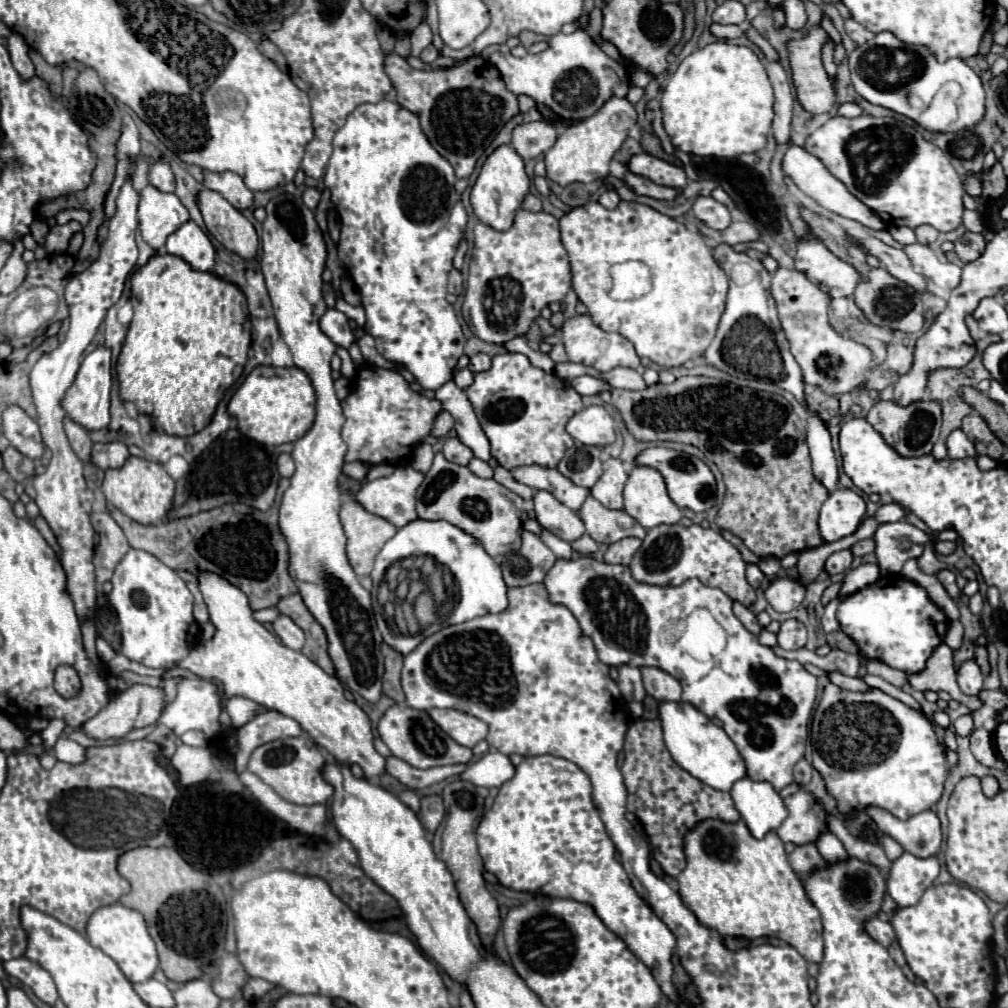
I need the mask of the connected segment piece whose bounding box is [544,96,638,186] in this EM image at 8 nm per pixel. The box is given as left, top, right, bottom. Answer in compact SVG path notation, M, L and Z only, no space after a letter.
M612 96L604 102L604 106L596 114L592 114L584 122L574 122L569 125L557 123L556 142L544 156L546 178L560 186L568 186L572 182L588 184L588 182L606 178L610 174L608 172L610 160L628 138L628 132L636 124L636 118L638 114L634 110L634 104L628 102L628 98Z

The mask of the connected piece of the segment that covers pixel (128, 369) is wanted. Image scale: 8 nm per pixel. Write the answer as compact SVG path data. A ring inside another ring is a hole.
M156 254L138 268L130 278L134 318L130 322L120 360L116 364L122 400L136 404L140 414L148 414L154 426L168 434L194 434L210 422L216 404L226 388L240 378L248 360L252 342L252 324L248 318L248 302L244 292L232 282L218 278L212 272L194 270L186 260L172 254Z

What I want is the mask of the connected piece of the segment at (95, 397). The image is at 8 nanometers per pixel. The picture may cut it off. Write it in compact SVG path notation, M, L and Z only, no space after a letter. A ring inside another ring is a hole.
M102 346L90 352L82 360L78 376L70 386L70 390L66 392L66 398L62 404L66 414L74 422L86 426L88 430L100 430L110 424L110 392L112 392L112 352L110 348Z

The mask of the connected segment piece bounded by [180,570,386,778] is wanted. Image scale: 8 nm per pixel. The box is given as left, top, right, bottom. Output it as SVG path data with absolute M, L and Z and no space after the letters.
M200 570L198 572L198 588L202 592L202 598L206 602L208 608L208 616L210 622L214 624L214 636L206 642L200 642L180 664L182 668L190 670L192 674L196 674L198 678L214 678L220 680L224 684L224 696L232 698L234 696L242 696L242 698L250 698L258 704L262 704L264 708L274 708L290 718L294 718L300 728L310 734L316 744L320 744L322 748L326 748L334 760L338 764L358 764L364 770L366 778L372 776L384 776L386 774L386 758L382 758L376 748L374 748L374 734L372 734L372 724L368 714L352 700L344 698L344 688L340 684L338 678L326 674L318 664L314 664L312 660L308 660L302 652L290 650L288 646L280 644L278 638L264 628L264 624L260 624L258 620L254 620L254 610L250 606L250 600L246 598L246 594L230 584L226 578L222 578L216 572L210 570Z

